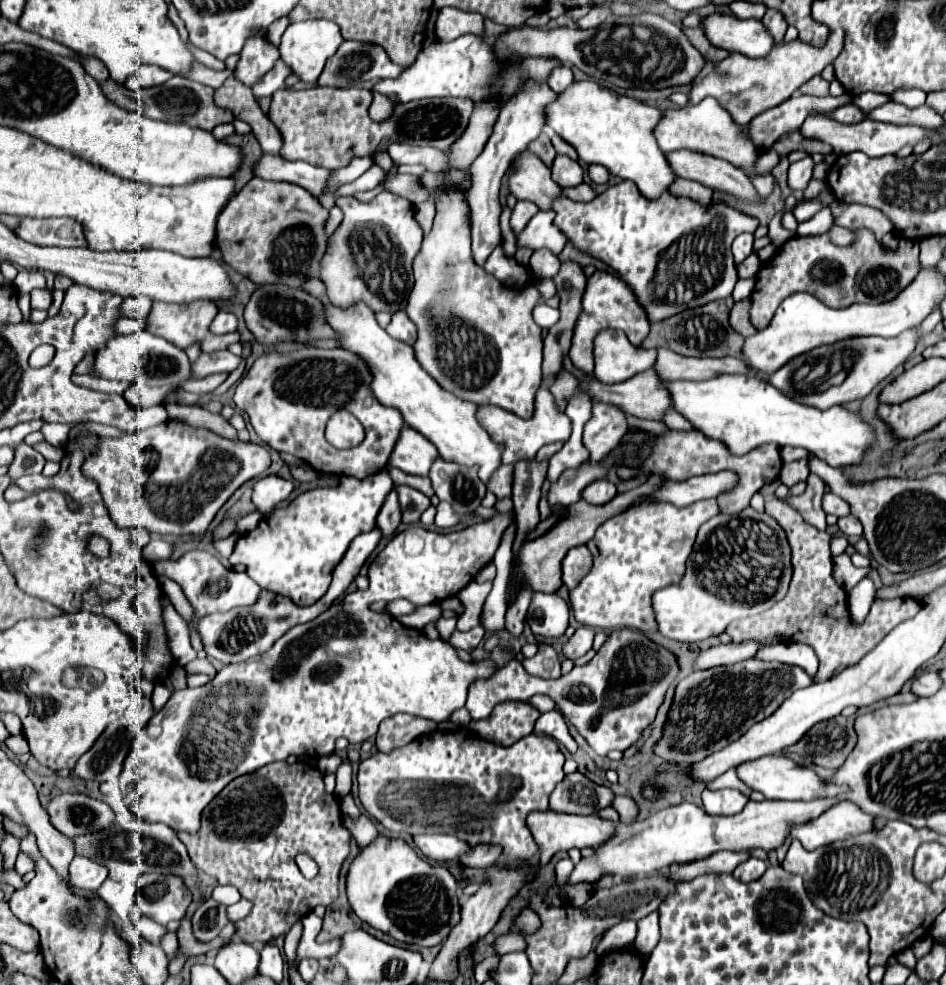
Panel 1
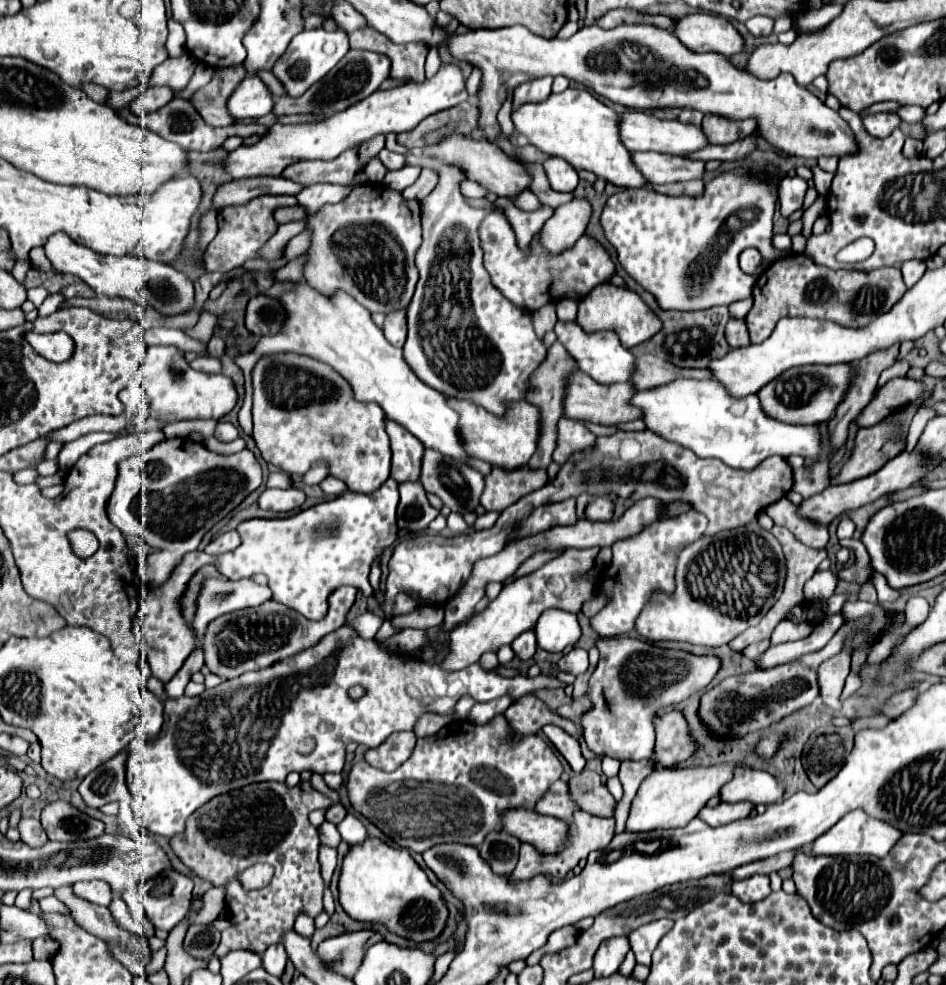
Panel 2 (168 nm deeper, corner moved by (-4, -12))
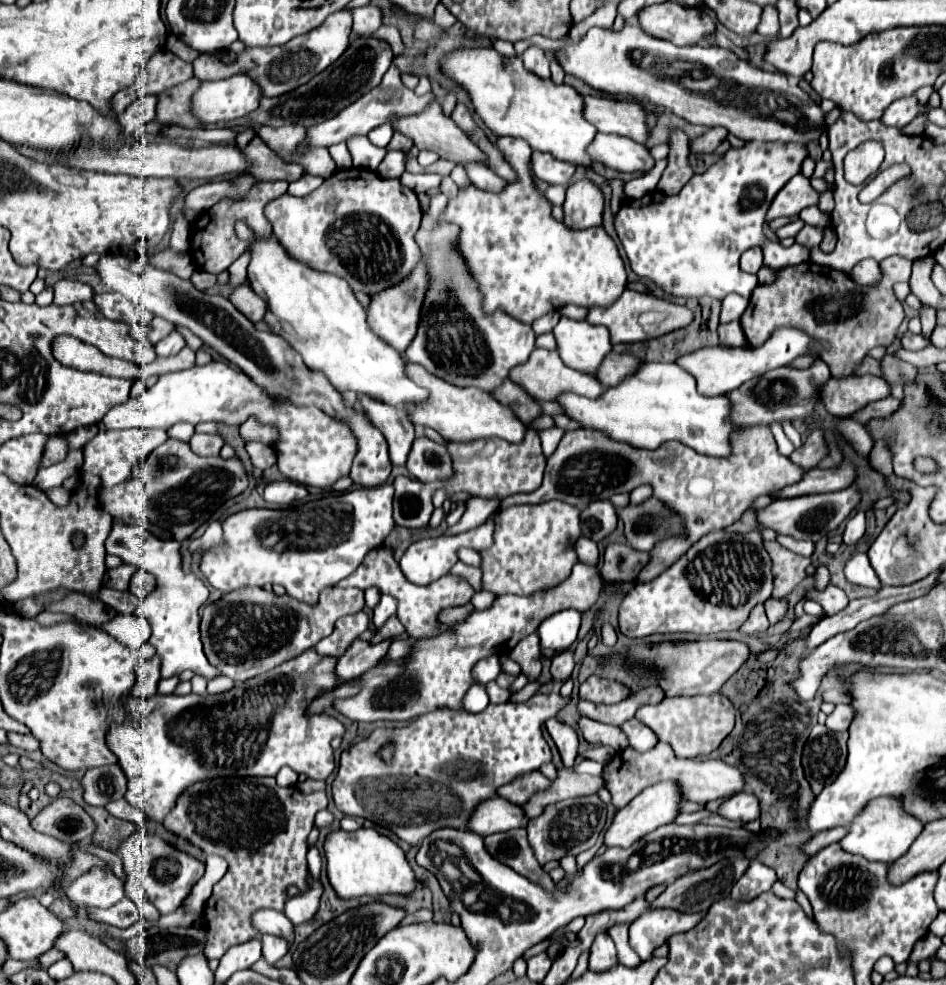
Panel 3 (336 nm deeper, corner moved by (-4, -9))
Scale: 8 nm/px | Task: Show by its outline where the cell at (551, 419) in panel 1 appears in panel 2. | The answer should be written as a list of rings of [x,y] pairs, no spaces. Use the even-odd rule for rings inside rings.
[[[445,397],[449,405],[459,413],[459,435],[465,445],[465,451],[471,453],[471,457],[479,457],[487,463],[495,463],[507,469],[525,465],[529,457],[537,449],[539,439],[539,409],[529,405],[527,401],[513,401],[505,407],[505,415],[493,415],[487,409],[457,397]]]

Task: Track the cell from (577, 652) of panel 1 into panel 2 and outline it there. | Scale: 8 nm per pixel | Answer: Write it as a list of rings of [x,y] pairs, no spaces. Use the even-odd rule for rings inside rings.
[[[575,647],[571,653],[563,655],[559,661],[559,669],[565,673],[571,673],[571,675],[579,675],[579,673],[587,671],[587,667],[589,667],[587,651],[579,649],[579,647]]]

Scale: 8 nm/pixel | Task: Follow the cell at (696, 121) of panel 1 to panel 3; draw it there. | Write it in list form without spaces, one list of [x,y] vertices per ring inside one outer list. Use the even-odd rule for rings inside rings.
[[[585,96],[585,118],[603,134],[627,136],[639,144],[651,138],[647,114],[637,102]]]

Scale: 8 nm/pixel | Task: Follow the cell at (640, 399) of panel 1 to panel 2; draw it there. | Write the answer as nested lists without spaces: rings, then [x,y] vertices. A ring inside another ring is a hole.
[[[579,369],[569,373],[569,381],[565,383],[565,399],[563,399],[563,415],[577,421],[591,421],[599,425],[617,425],[623,421],[635,421],[641,419],[641,411],[633,405],[629,405],[629,399],[633,397],[635,389],[633,383],[613,383],[613,385],[601,385],[593,381],[589,375],[581,373]]]

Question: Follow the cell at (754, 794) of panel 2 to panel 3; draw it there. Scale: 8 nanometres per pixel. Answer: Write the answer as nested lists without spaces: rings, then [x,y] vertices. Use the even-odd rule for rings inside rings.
[[[659,742],[655,748],[651,748],[649,752],[643,752],[643,754],[639,754],[631,748],[629,750],[625,748],[623,752],[617,752],[605,764],[605,772],[603,772],[605,786],[613,794],[613,804],[617,808],[623,808],[643,788],[647,788],[663,778],[677,780],[685,798],[693,800],[693,802],[701,802],[701,804],[709,804],[711,800],[717,800],[717,798],[729,798],[729,796],[735,796],[745,790],[745,778],[737,770],[737,766],[731,766],[723,760],[695,760],[695,758],[683,760],[683,758],[677,758],[673,754],[673,750],[663,742]]]

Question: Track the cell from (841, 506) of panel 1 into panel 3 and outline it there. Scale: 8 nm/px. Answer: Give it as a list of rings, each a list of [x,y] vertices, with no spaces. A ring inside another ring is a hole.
[[[859,510],[853,518],[847,520],[845,534],[843,534],[843,542],[845,544],[855,544],[863,534],[865,534],[865,512]]]

